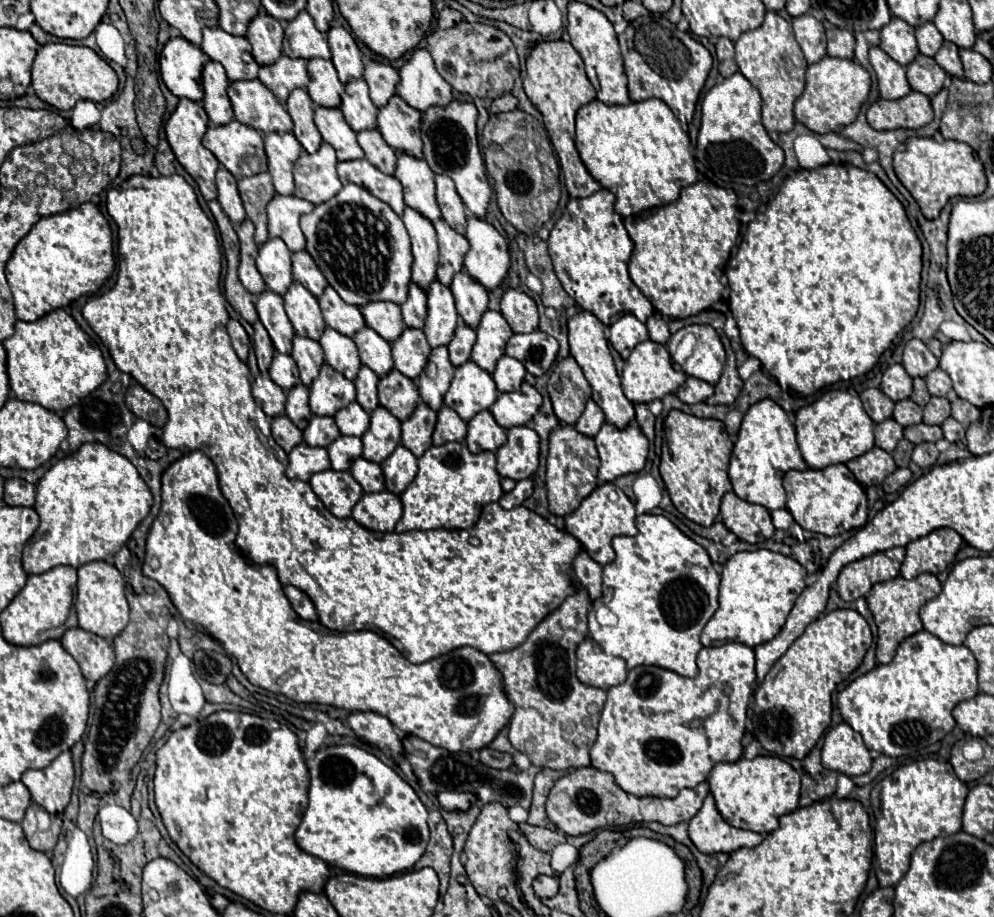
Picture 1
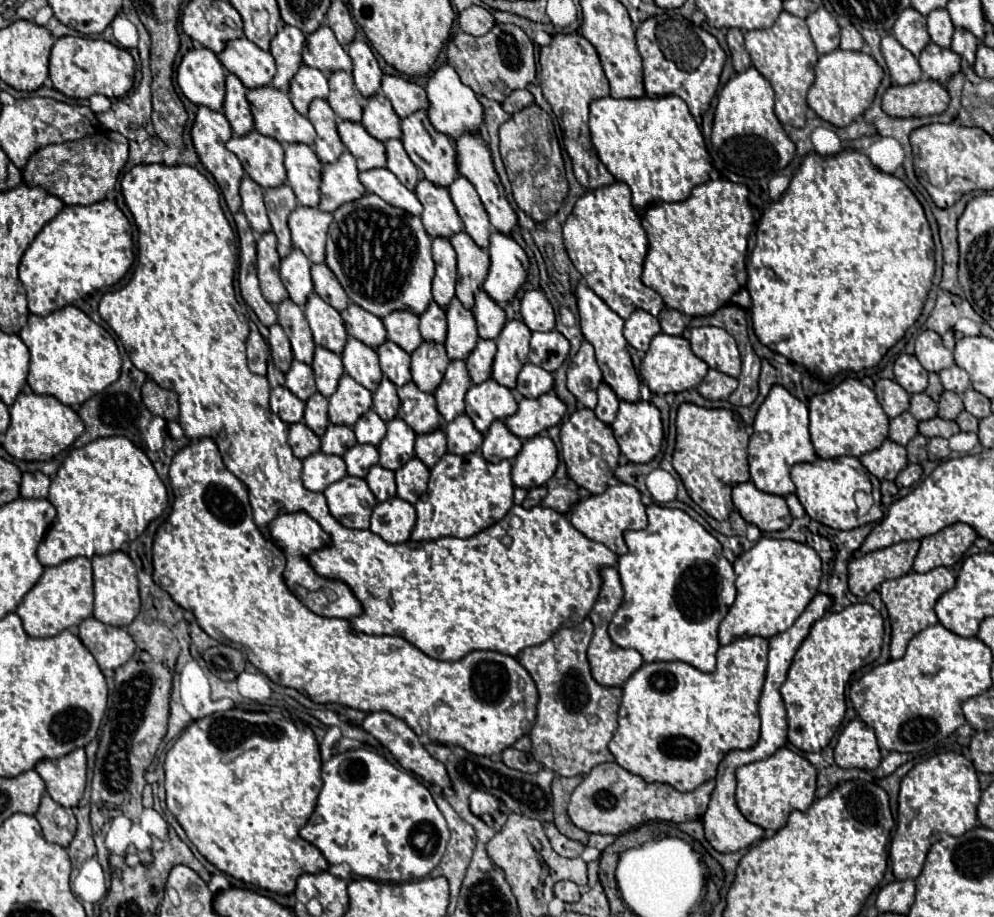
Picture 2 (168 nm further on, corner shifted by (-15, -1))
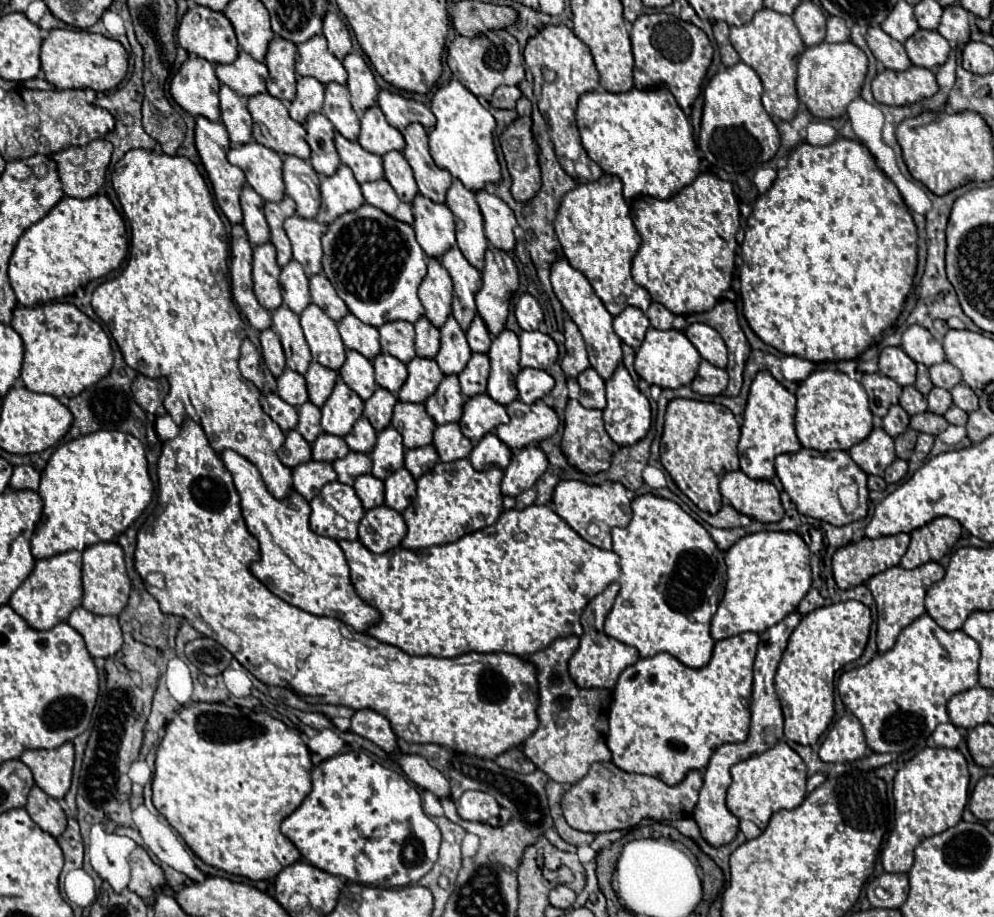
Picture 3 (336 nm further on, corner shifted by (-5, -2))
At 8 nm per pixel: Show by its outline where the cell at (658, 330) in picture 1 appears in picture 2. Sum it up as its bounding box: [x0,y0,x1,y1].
[659,307,685,337]

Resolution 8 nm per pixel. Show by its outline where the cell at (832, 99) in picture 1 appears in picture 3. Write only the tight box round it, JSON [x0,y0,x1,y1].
[797,42,867,118]

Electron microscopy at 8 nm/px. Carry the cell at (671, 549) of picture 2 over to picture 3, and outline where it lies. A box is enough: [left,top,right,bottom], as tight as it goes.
[605,494,727,668]

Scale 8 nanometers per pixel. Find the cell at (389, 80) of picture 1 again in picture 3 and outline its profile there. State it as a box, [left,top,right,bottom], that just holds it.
[377,90,435,130]

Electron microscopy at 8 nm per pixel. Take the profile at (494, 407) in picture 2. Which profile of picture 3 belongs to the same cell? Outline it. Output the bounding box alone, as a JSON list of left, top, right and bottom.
[459,394,509,444]

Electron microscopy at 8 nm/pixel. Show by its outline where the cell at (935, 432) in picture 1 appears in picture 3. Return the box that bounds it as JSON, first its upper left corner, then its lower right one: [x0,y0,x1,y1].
[911,412,949,434]

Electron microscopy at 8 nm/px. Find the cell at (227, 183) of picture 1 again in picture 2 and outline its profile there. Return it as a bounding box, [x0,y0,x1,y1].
[239,175,271,233]

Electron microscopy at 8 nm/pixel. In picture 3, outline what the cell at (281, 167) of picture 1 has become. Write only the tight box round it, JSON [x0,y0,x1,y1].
[283,156,319,218]

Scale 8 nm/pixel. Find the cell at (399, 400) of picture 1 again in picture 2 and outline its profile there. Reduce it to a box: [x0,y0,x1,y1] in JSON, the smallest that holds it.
[397,381,441,433]

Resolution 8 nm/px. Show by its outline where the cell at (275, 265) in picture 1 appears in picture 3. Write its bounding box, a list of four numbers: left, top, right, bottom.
[281,260,309,314]

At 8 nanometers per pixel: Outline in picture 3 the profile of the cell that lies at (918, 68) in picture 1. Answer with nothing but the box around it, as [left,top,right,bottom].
[905,28,951,70]

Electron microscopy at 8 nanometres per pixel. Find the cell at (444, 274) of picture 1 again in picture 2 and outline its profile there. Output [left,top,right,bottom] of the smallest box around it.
[451,231,489,309]

